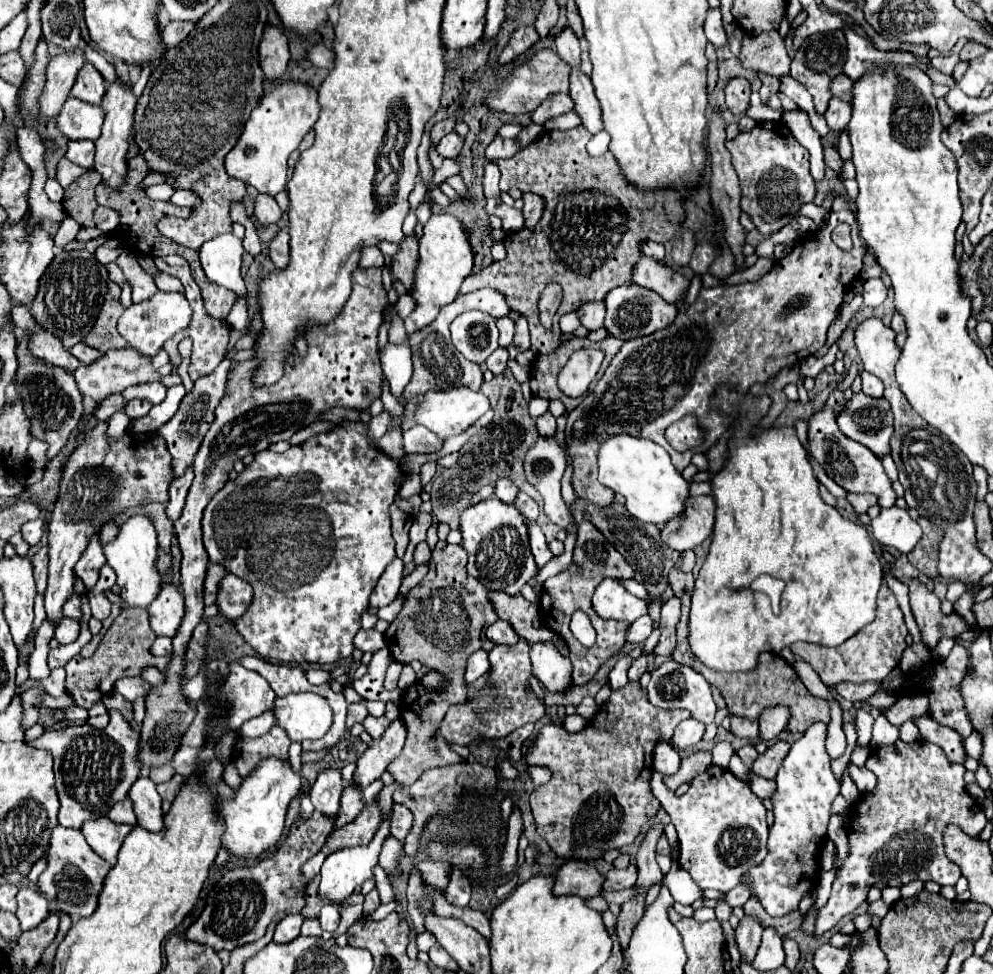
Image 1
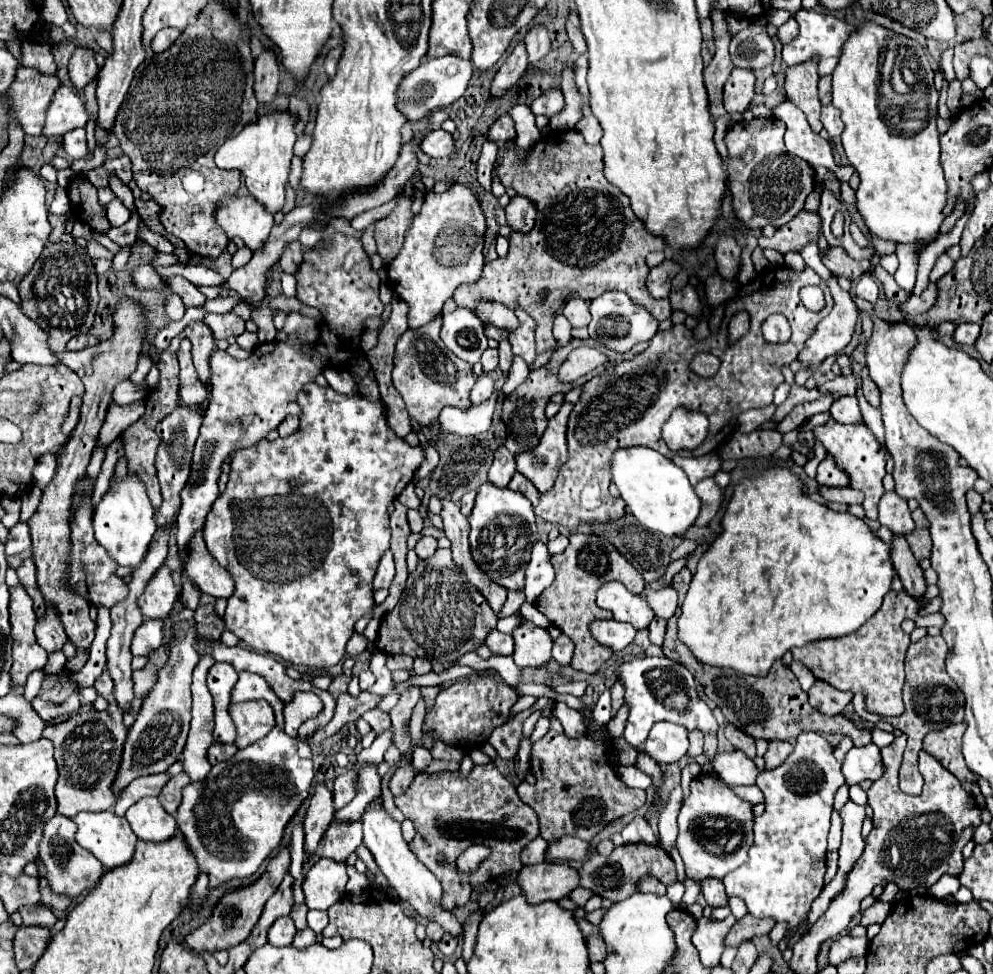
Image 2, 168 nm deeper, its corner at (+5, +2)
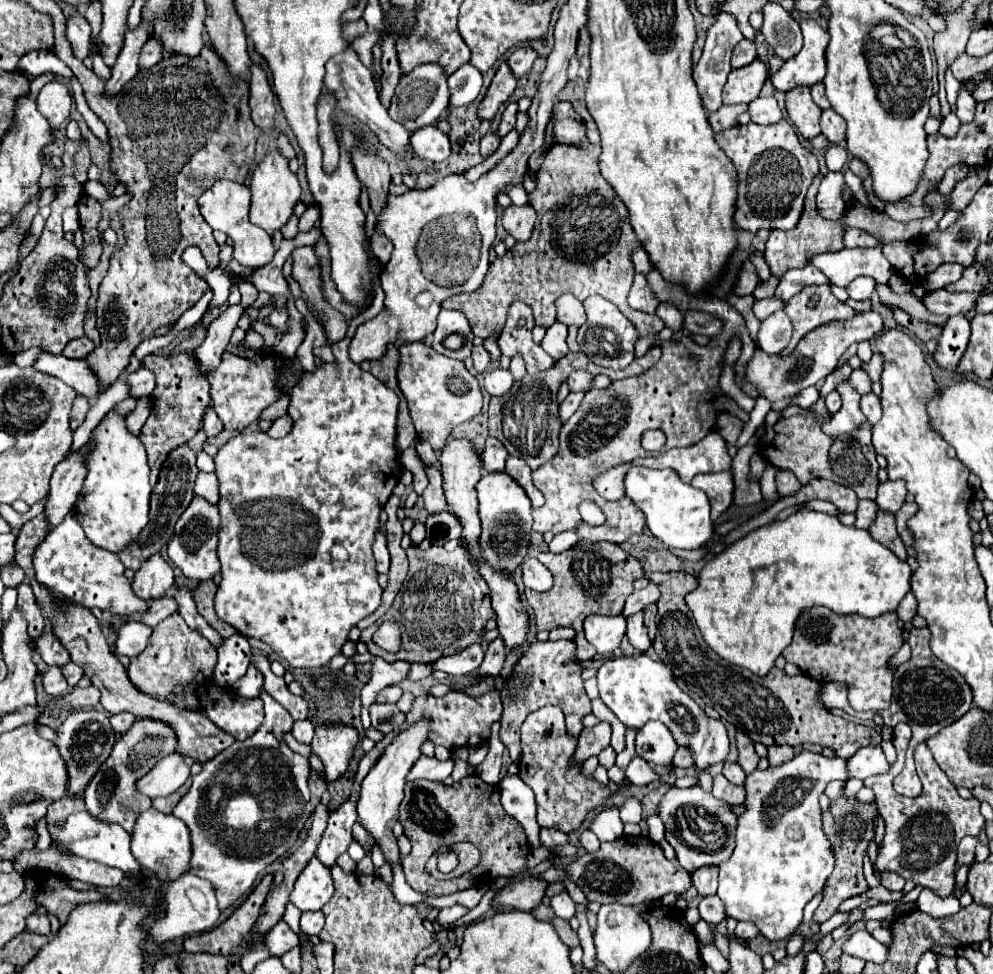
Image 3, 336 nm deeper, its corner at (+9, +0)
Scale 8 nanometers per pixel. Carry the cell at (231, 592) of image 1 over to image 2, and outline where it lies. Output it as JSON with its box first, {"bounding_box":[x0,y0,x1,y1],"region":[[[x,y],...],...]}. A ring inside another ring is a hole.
{"bounding_box":[183,528,233,598],"region":[[[199,528],[187,544],[183,570],[201,592],[211,594],[213,598],[229,598],[233,594],[233,578],[205,548],[203,528]]]}

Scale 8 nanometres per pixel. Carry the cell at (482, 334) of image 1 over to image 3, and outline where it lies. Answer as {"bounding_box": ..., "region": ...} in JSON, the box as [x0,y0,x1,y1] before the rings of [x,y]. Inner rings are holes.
{"bounding_box":[433,310,473,360],"region":[[[441,310],[439,324],[433,334],[433,348],[453,360],[471,358],[473,332],[463,312],[459,310]]]}

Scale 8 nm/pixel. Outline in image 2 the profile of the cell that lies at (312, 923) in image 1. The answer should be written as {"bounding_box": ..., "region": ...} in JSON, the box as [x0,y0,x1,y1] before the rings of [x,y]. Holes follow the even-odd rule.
{"bounding_box":[293,928,317,948],"region":[[[305,928],[301,932],[297,932],[295,940],[293,940],[293,946],[295,948],[307,948],[309,944],[315,944],[317,942],[317,936],[311,932],[311,928]]]}

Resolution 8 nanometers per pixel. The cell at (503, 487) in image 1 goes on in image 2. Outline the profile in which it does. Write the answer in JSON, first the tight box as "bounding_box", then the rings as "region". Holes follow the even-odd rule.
{"bounding_box":[489,446,515,488],"region":[[[505,446],[497,448],[493,464],[489,468],[489,480],[503,488],[509,484],[513,474],[515,474],[515,456]]]}

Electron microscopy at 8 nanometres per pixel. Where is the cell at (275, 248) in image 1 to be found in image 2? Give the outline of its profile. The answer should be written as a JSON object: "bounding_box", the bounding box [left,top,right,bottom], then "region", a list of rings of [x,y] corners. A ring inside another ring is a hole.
{"bounding_box":[279,240,303,274],"region":[[[295,240],[295,242],[291,242],[291,244],[285,246],[283,256],[281,256],[281,260],[279,260],[279,266],[281,266],[281,270],[285,270],[285,272],[289,272],[289,274],[295,274],[297,268],[301,266],[301,260],[303,260],[301,242]]]}

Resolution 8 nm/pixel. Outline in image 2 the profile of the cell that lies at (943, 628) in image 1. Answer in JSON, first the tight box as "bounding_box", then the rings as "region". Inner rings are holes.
{"bounding_box":[891,536,927,600],"region":[[[893,536],[891,560],[897,570],[897,576],[901,578],[903,586],[905,586],[905,592],[915,600],[921,600],[927,584],[923,578],[923,570],[903,536]]]}

